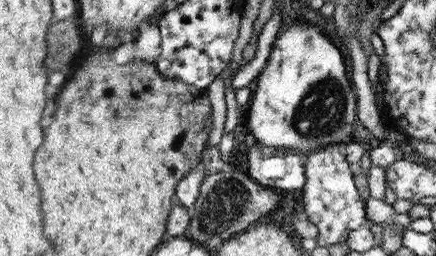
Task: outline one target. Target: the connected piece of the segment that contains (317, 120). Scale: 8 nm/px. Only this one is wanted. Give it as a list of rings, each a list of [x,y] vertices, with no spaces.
[[[296,19],[273,41],[266,67],[258,75],[255,97],[243,120],[259,145],[309,155],[314,149],[336,145],[353,133],[356,95],[346,75],[346,59],[326,32]]]

